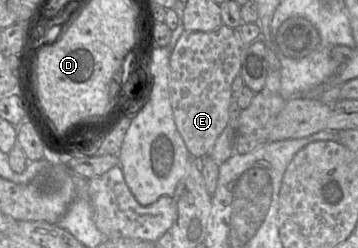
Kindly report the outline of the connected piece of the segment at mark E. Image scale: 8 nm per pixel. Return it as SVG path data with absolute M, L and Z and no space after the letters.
M225 25L209 31L184 31L170 56L170 100L176 128L190 155L200 160L208 193L216 190L219 165L208 155L230 123L232 83L240 74L244 44L238 30Z

